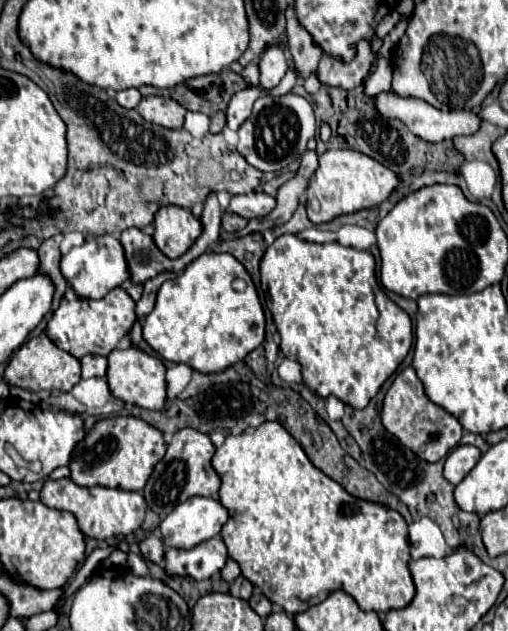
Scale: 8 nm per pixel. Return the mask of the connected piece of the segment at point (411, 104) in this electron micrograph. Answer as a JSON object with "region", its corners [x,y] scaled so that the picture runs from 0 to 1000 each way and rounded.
{"region":[[[774,146],[742,149],[742,174],[758,187],[793,190],[817,216],[825,216],[841,225],[868,225],[868,222],[880,222],[880,219],[896,219],[904,212],[935,212],[947,203],[947,187],[943,187],[939,174],[880,174],[880,177],[872,177],[872,174],[860,174],[848,165],[833,162],[833,158],[789,155]]]}

